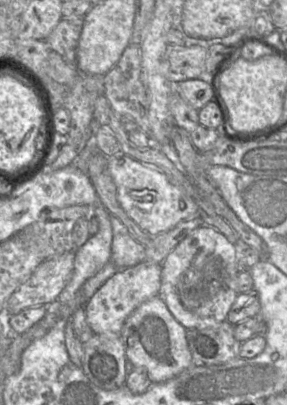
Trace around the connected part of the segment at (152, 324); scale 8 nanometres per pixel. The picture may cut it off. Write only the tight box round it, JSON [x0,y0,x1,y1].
[120,295,193,383]

